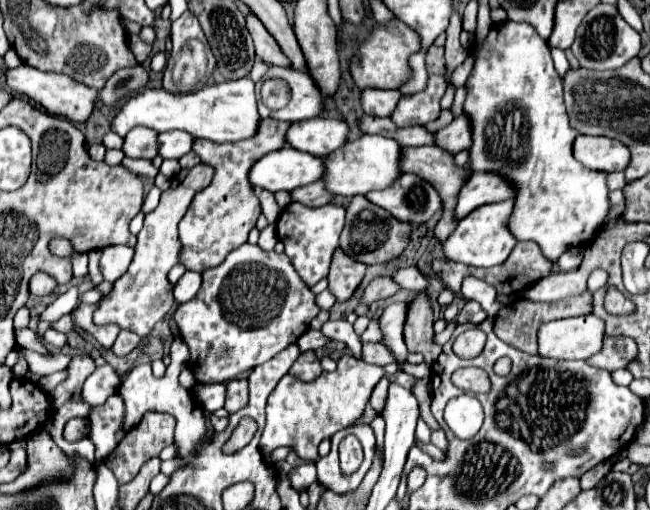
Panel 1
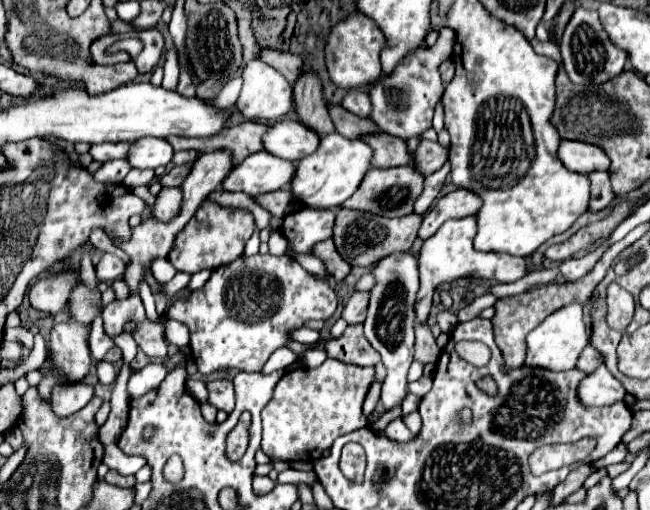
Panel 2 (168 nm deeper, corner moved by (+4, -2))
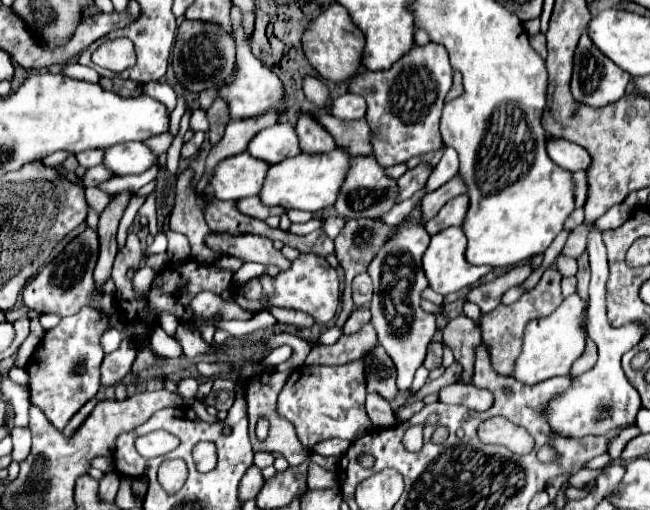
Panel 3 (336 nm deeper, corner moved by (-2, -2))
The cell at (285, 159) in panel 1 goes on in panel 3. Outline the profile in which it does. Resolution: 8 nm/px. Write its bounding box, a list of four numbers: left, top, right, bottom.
[208,153,266,201]

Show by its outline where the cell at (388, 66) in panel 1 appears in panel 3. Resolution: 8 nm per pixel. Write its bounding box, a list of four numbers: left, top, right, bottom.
[302,3,364,83]

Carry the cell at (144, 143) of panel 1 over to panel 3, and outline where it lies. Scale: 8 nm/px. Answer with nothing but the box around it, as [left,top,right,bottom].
[76,149,102,167]

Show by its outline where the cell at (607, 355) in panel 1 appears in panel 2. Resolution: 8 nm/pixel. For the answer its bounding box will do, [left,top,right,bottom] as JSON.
[576,347,604,373]

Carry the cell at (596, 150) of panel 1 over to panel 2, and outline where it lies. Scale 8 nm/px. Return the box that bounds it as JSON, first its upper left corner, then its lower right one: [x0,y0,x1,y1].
[560,141,608,173]

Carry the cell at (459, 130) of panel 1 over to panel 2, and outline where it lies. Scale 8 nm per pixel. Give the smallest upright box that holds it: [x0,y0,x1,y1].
[416,139,450,175]

